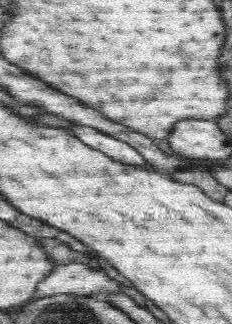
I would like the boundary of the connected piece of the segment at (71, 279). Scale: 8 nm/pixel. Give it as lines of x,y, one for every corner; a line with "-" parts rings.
73,262
69,266
55,264
55,270
37,286
37,294
39,298
55,294
75,294
105,300
103,295
111,297
123,292
119,284
101,269

